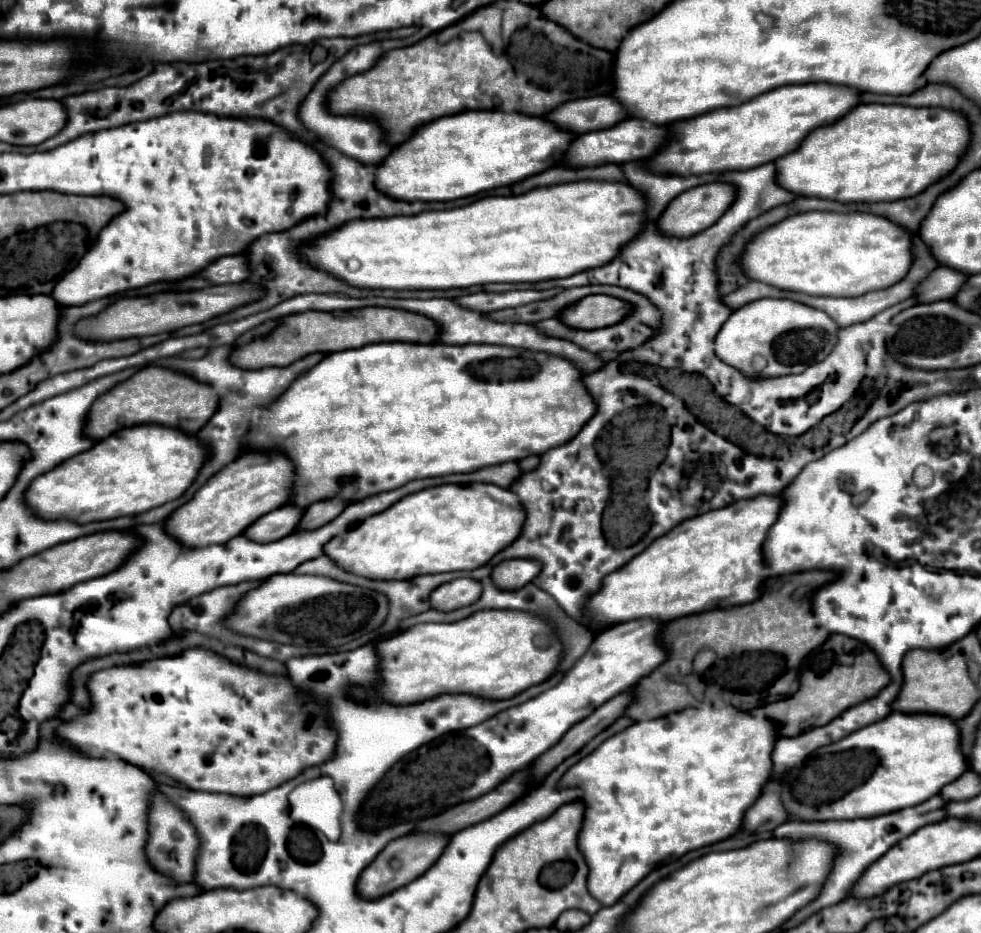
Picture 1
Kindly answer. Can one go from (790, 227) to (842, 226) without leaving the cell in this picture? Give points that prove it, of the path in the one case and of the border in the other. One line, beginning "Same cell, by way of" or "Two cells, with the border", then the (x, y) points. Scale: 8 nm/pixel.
Same cell, by way of (811, 234), (840, 229)

